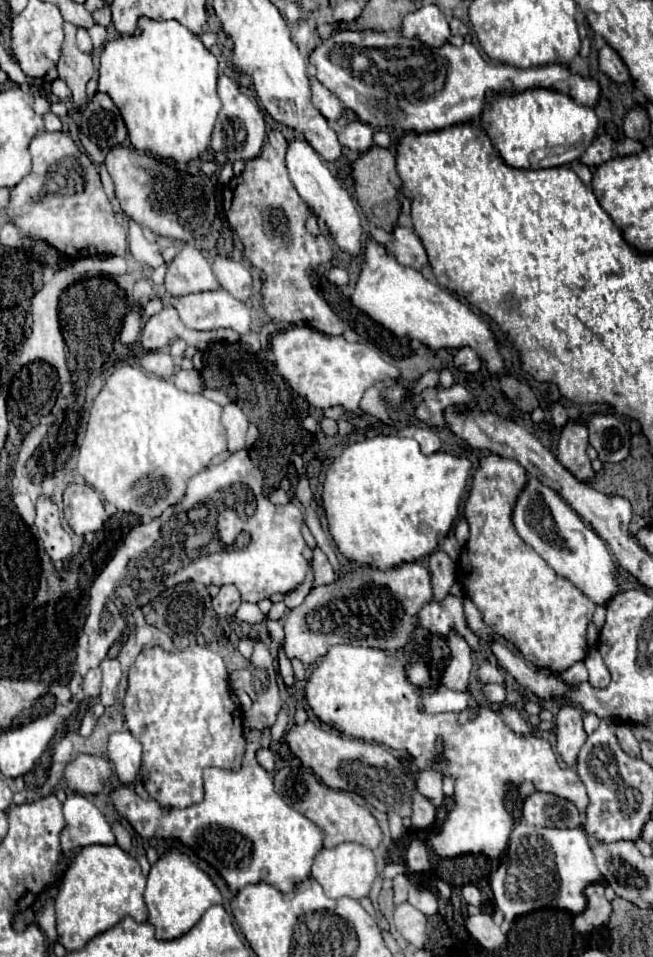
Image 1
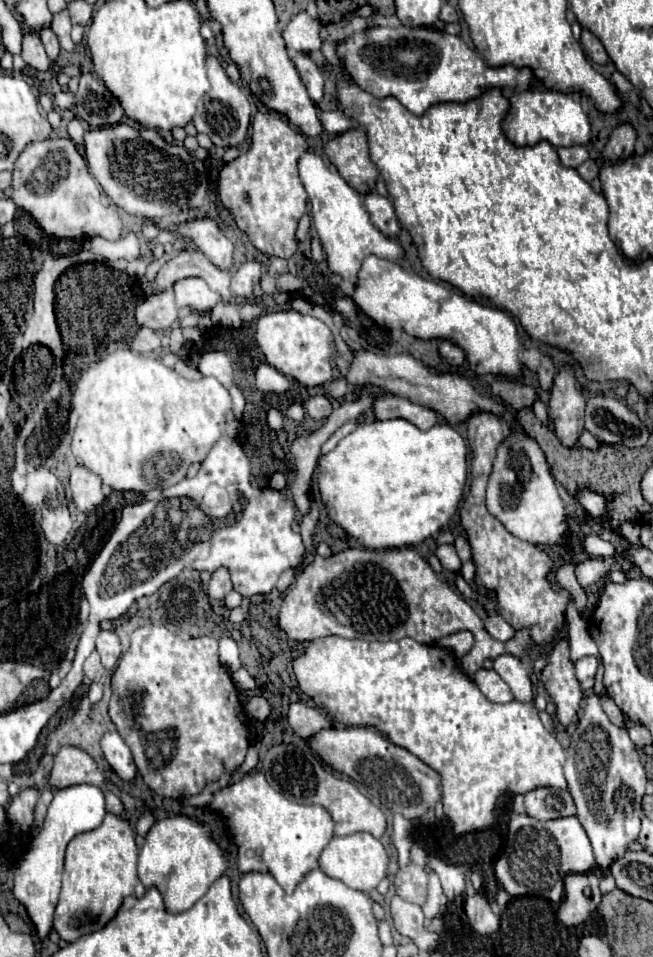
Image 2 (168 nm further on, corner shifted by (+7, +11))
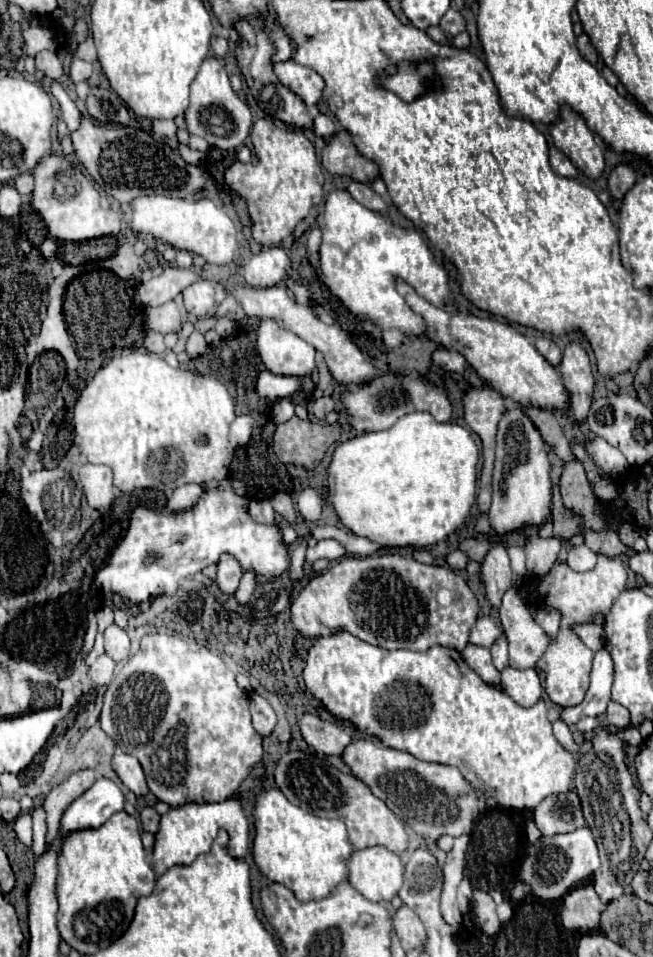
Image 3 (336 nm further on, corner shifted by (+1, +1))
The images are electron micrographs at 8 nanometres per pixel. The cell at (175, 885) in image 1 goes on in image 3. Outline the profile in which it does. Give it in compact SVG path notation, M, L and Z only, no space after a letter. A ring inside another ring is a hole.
M228 798L216 804L184 804L172 808L168 814L162 816L160 830L156 832L154 852L152 852L152 868L156 876L162 876L172 866L190 866L200 854L210 852L218 830L224 828L230 836L228 852L232 858L244 858L248 854L248 818L242 812L242 802L238 798Z

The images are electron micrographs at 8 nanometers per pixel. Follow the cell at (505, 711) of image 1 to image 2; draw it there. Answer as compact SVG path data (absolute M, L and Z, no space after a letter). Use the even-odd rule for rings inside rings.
M478 668L474 674L474 682L478 684L480 692L498 704L506 704L510 700L514 700L508 684L494 672L494 670L486 670L486 668Z

